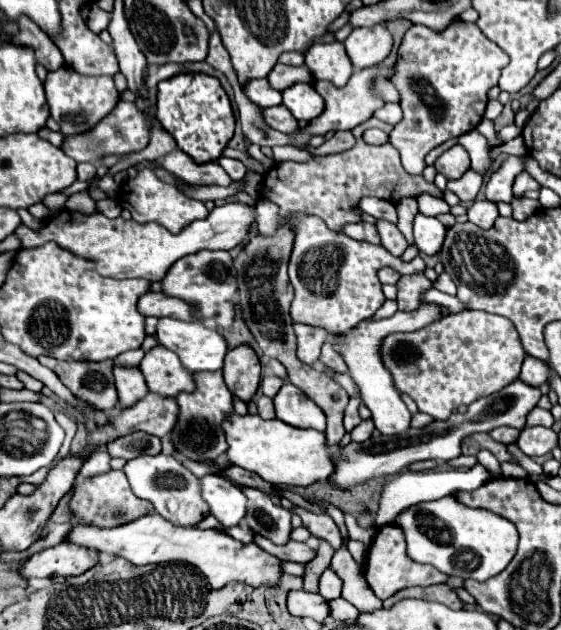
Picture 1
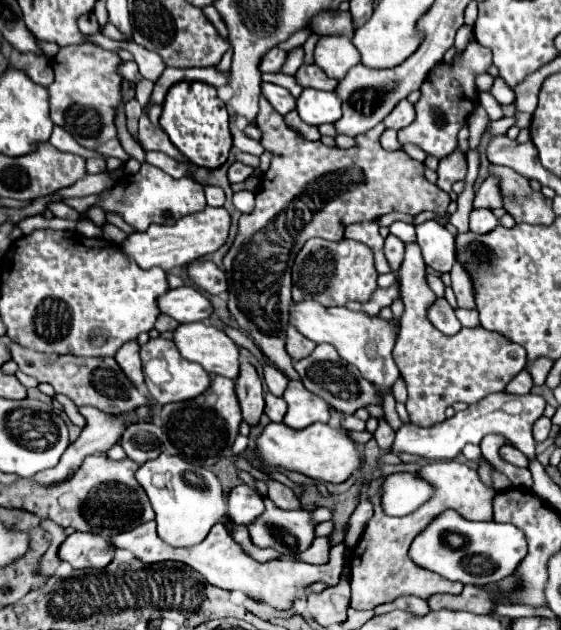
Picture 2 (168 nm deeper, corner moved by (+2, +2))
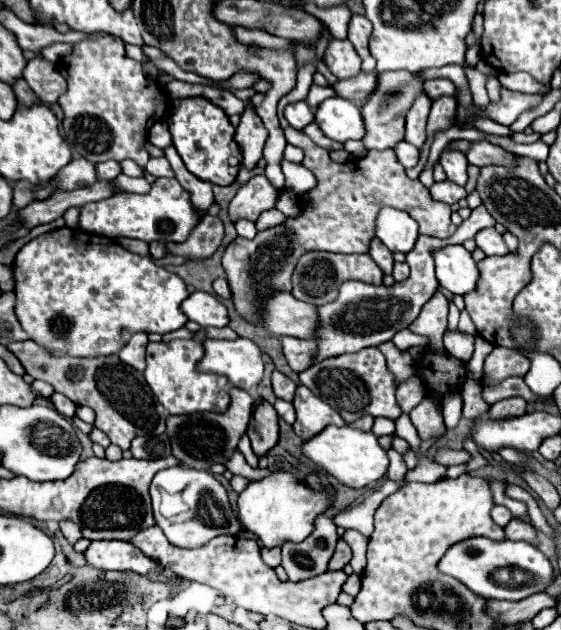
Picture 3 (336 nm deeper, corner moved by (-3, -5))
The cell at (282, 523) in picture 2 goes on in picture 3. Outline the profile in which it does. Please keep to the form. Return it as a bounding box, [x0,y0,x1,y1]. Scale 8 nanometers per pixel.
[282,515,338,581]

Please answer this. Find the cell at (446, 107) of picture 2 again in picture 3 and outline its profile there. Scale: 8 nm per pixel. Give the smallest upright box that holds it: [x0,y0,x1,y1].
[440,151,468,185]

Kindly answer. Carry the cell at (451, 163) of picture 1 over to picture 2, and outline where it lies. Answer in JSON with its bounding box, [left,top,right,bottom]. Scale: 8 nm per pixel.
[437,148,467,192]

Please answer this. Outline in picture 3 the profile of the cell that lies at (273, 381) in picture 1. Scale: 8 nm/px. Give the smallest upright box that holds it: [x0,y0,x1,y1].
[272,371,298,401]

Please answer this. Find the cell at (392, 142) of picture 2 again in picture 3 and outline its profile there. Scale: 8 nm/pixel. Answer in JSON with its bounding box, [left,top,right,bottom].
[396,141,420,169]

